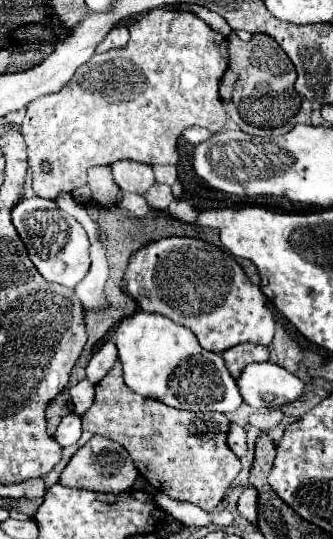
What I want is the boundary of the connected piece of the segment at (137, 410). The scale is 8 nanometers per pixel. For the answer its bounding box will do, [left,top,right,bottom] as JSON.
[81,360,241,512]

